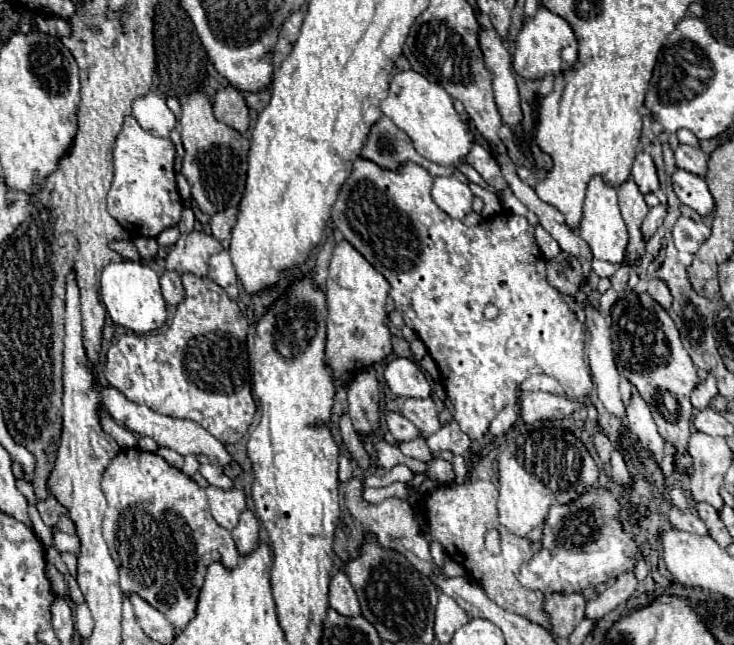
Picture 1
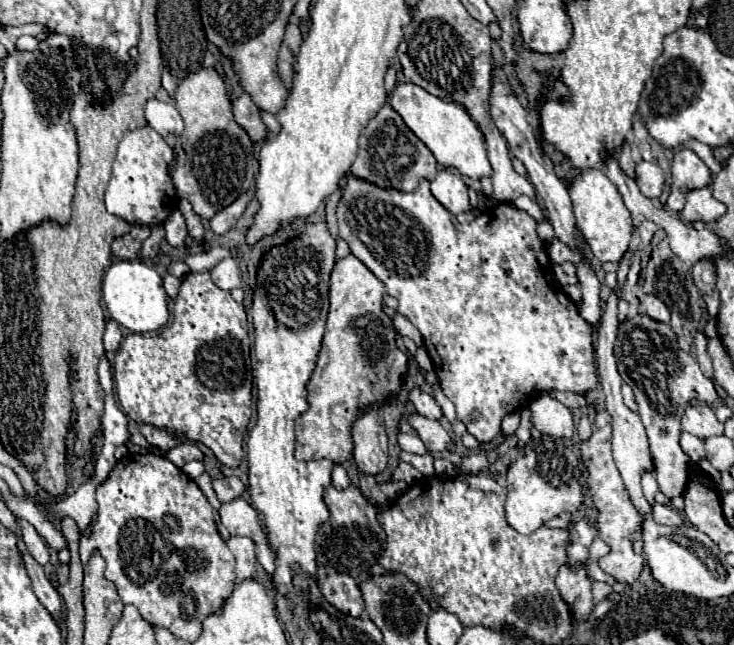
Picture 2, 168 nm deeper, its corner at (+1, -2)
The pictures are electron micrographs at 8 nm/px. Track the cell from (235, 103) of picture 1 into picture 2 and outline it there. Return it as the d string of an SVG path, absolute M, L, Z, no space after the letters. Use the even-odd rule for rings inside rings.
M247 93L233 99L233 113L235 121L249 133L253 141L263 141L267 137L267 127L261 121L261 109L253 103Z

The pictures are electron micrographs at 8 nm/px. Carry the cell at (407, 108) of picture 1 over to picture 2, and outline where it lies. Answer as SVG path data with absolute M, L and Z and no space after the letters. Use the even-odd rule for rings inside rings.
M399 83L389 95L389 105L403 117L405 125L431 149L437 163L445 167L455 167L461 175L467 175L471 179L491 177L493 169L487 159L483 133L469 117L465 107L457 103L445 103L443 99L427 93L413 83Z

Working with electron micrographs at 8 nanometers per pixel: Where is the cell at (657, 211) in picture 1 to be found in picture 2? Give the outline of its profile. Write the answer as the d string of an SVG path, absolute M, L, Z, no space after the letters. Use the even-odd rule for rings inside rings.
M681 149L675 153L671 171L673 171L673 185L671 185L671 195L667 199L667 209L671 211L683 209L687 191L707 187L713 179L709 167L691 149Z

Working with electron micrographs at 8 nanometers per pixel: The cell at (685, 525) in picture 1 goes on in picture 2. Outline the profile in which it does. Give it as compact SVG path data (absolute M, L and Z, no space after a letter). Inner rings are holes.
M653 505L653 519L661 525L681 525L681 515L677 509L673 509L671 505Z

